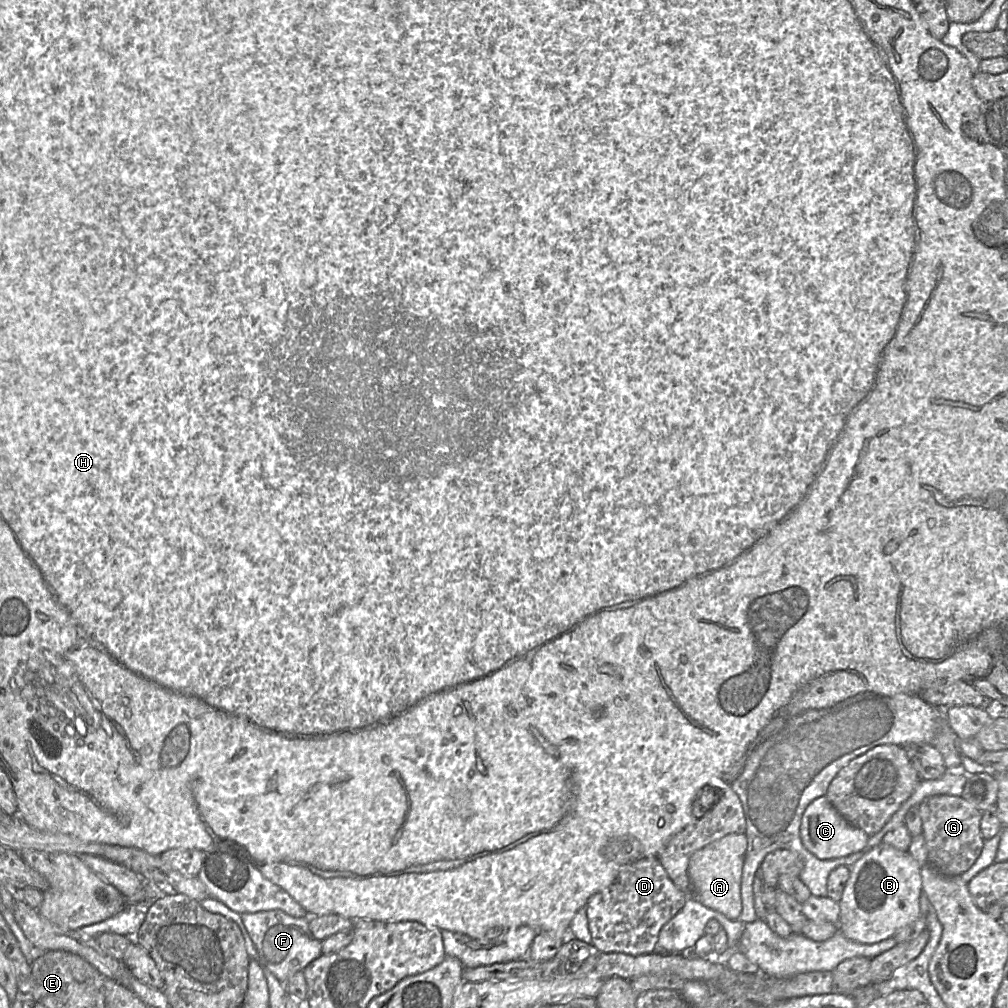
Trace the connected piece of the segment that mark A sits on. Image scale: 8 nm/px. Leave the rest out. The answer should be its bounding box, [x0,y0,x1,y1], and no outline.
[688,833,747,920]

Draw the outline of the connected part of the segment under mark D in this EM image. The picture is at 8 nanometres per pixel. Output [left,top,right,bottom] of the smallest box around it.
[586,857,687,953]

